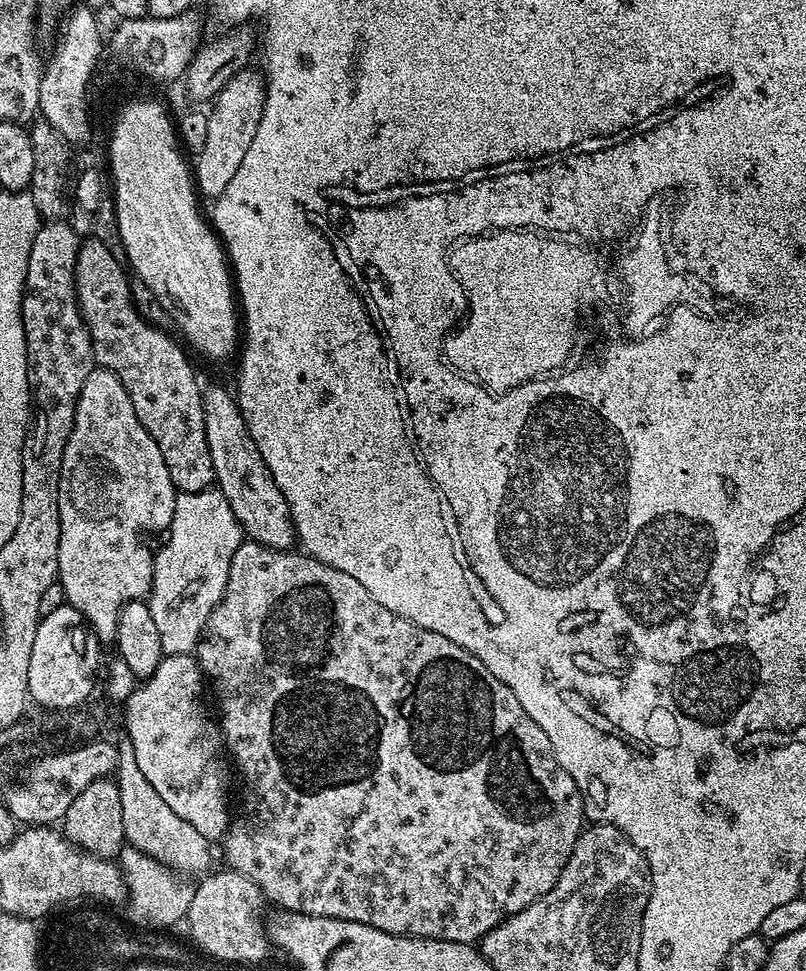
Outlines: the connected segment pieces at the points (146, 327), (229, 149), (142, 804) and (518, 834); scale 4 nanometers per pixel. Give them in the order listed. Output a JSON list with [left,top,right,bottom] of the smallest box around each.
[[76,238,216,493],[194,70,266,198],[114,738,210,874],[194,539,586,945]]

